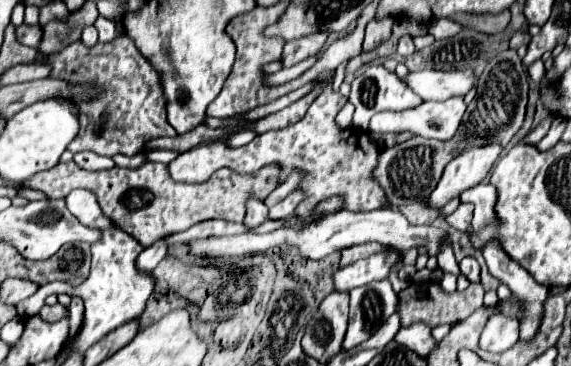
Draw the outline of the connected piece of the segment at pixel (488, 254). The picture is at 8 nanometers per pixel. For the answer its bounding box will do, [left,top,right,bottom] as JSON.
[483,238,547,340]

